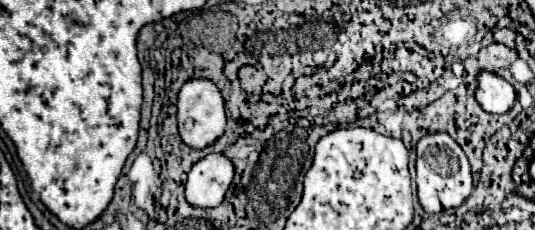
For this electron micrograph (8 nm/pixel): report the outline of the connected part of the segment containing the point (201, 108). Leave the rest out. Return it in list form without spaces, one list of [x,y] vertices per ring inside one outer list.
[[[189,79],[181,91],[179,91],[179,101],[177,101],[177,121],[179,121],[179,135],[181,139],[193,147],[193,149],[203,149],[211,145],[217,137],[223,135],[225,131],[225,99],[221,95],[221,89],[211,81],[211,79]]]

